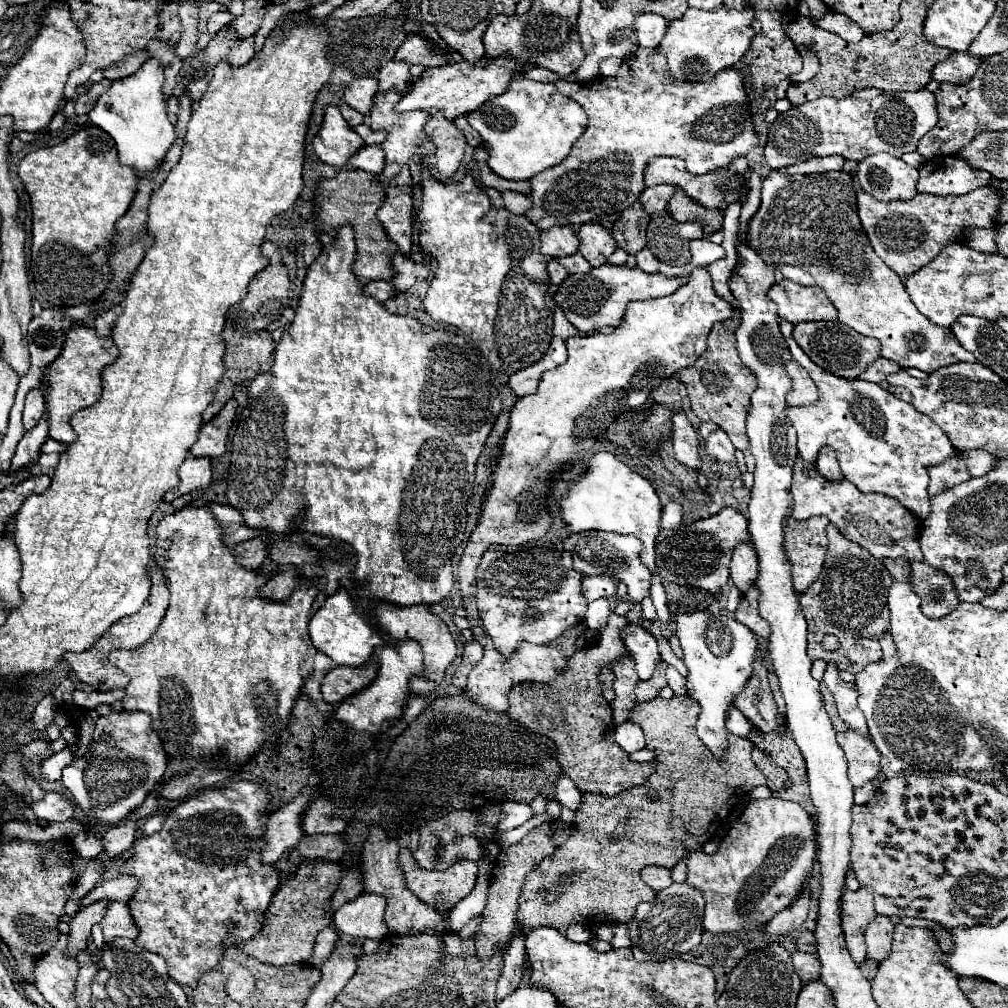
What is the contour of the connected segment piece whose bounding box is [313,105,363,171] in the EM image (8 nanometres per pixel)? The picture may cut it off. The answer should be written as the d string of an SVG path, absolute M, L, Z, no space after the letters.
M327 105L319 133L313 139L317 157L337 171L345 167L347 157L363 147L363 139L349 127L337 105Z

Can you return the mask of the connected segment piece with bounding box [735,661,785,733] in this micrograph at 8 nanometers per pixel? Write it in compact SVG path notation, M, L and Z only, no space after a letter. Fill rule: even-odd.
M755 661L753 675L747 681L743 693L735 697L735 707L763 733L775 733L785 725L785 719L779 715L773 693L769 689L767 681L767 669L761 665L761 661Z

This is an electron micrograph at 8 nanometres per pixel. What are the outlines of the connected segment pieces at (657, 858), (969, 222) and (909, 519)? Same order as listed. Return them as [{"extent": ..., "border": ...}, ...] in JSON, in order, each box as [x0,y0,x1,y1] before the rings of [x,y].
[{"extent":[517,697,767,933],"border":[[[655,697],[647,703],[637,703],[631,711],[631,721],[645,731],[647,747],[657,751],[657,771],[641,787],[631,787],[615,797],[599,797],[585,793],[577,809],[577,819],[571,829],[571,837],[561,845],[553,857],[541,861],[527,877],[517,911],[517,929],[531,933],[537,927],[553,927],[565,933],[569,925],[581,923],[587,929],[595,929],[601,923],[631,923],[635,907],[640,902],[653,901],[656,891],[641,881],[639,873],[647,865],[659,865],[673,869],[685,855],[685,835],[695,833],[701,839],[711,839],[723,819],[735,808],[736,802],[757,787],[767,785],[767,777],[755,767],[751,759],[753,745],[749,739],[729,735],[729,751],[725,761],[715,761],[709,749],[699,741],[695,733],[695,721],[699,717],[699,705],[691,697]]]},{"extent":[857,179,1003,277],"border":[[[995,179],[967,195],[937,197],[917,193],[909,201],[879,201],[863,189],[857,191],[857,211],[863,229],[867,231],[875,253],[889,265],[889,269],[895,269],[899,277],[909,277],[931,263],[949,243],[963,243],[971,227],[995,227],[1001,203],[1003,193]]]},{"extent":[789,457,923,561],"border":[[[799,457],[793,469],[791,495],[793,495],[793,509],[789,517],[795,521],[823,515],[833,525],[837,525],[837,529],[847,539],[867,549],[875,559],[923,561],[921,543],[919,543],[921,521],[909,509],[905,509],[897,499],[891,499],[881,493],[863,493],[847,479],[843,479],[841,483],[827,483],[823,477],[819,477],[817,471],[805,473]]]}]

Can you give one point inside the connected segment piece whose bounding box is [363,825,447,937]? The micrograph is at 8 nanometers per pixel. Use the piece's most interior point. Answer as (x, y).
(405, 915)

